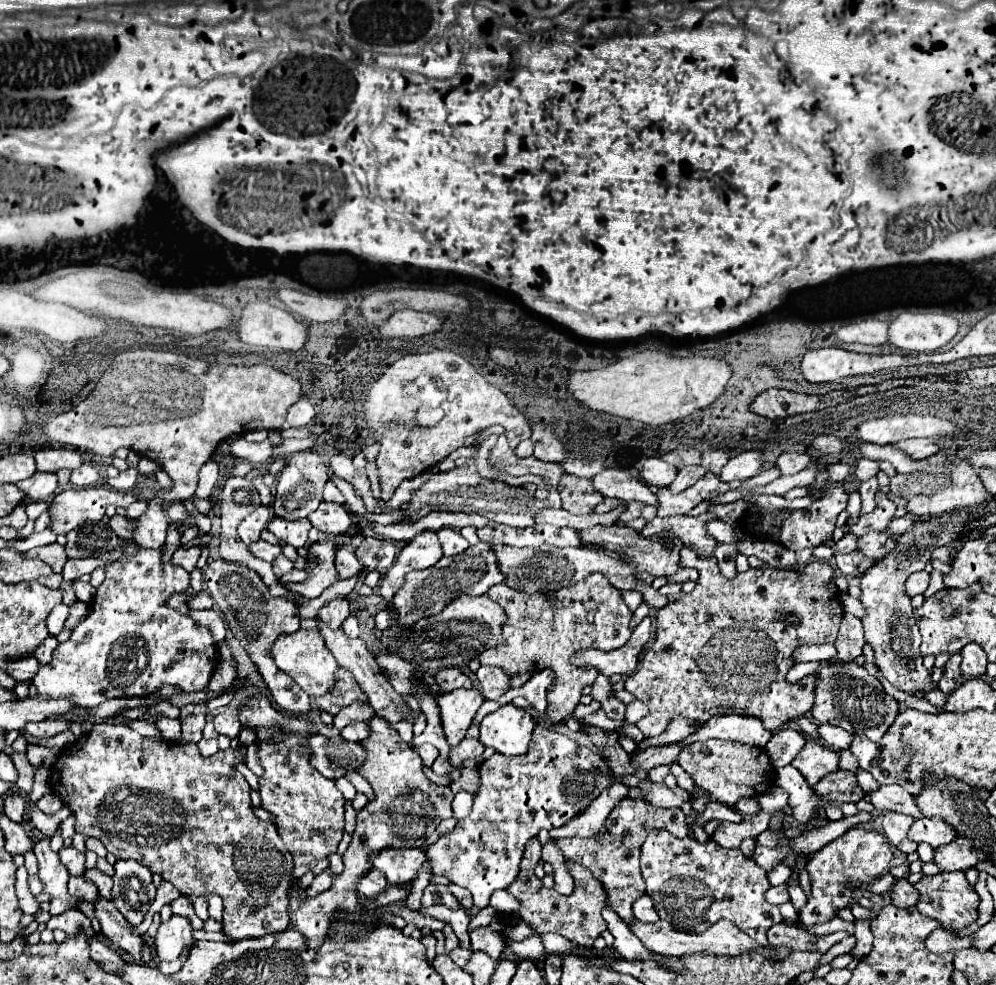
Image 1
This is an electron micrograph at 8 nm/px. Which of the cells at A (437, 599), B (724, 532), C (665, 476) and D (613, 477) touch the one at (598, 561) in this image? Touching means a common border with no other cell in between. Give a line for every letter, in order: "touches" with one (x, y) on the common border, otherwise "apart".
A: touches (497, 563)
B: apart
C: apart
D: apart

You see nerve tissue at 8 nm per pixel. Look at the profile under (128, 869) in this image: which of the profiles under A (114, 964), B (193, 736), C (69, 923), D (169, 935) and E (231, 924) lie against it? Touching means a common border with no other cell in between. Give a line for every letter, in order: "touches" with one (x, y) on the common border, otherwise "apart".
A: apart
B: apart
C: apart
D: apart
E: touches (138, 863)

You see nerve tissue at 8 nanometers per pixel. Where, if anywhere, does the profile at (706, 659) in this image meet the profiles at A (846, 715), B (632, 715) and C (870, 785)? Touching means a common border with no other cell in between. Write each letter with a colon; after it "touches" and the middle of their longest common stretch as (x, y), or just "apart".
A: touches (814, 692)
B: touches (646, 707)
C: apart

